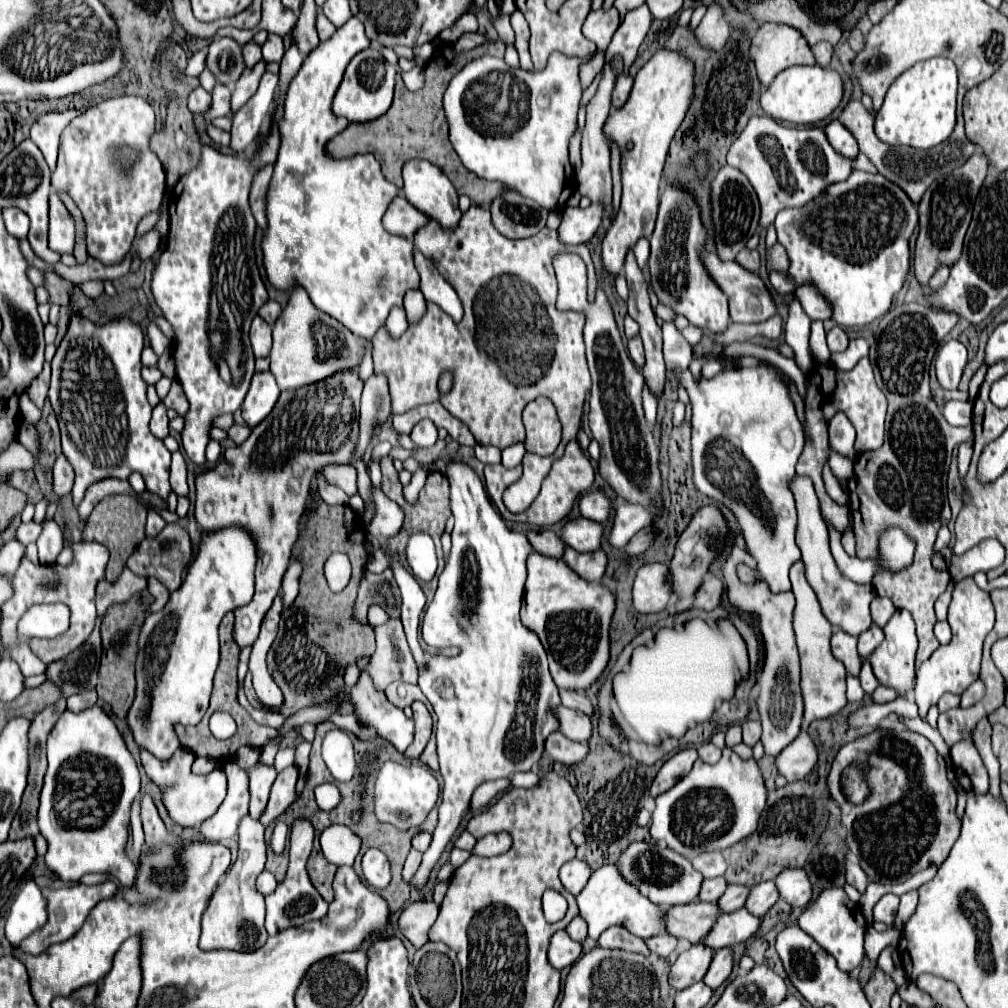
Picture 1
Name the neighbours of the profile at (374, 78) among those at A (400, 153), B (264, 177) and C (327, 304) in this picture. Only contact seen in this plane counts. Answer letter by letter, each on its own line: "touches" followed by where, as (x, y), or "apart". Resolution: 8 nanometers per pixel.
A: touches (386, 111)
B: apart
C: touches (340, 83)

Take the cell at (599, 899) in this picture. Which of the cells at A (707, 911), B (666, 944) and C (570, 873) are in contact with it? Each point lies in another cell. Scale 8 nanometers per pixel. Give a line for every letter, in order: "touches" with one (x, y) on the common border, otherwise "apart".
A: touches (664, 920)
B: touches (655, 935)
C: touches (585, 884)

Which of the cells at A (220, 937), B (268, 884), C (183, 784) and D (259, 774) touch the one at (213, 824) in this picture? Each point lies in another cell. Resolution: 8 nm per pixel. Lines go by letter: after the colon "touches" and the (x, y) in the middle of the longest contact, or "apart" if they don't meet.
A: touches (239, 822)
B: apart
C: touches (223, 798)
D: touches (248, 792)

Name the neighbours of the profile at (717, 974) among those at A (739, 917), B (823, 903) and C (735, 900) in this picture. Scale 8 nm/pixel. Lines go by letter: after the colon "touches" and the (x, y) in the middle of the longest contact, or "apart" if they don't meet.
A: touches (723, 947)
B: apart
C: apart

